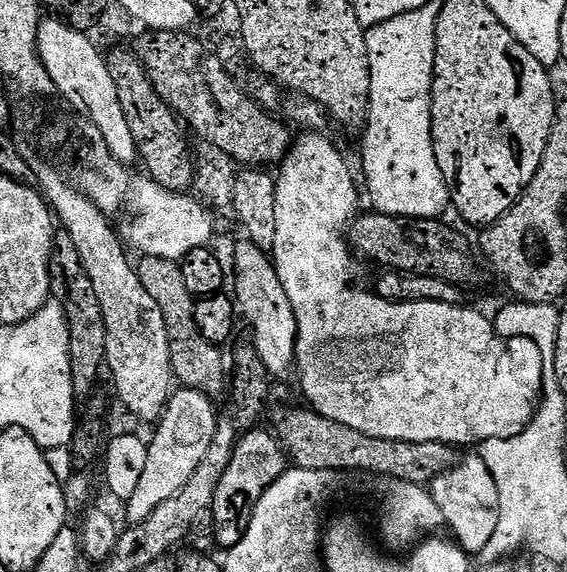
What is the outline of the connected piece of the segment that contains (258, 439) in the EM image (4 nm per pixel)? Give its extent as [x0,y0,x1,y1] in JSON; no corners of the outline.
[209,429,289,552]

